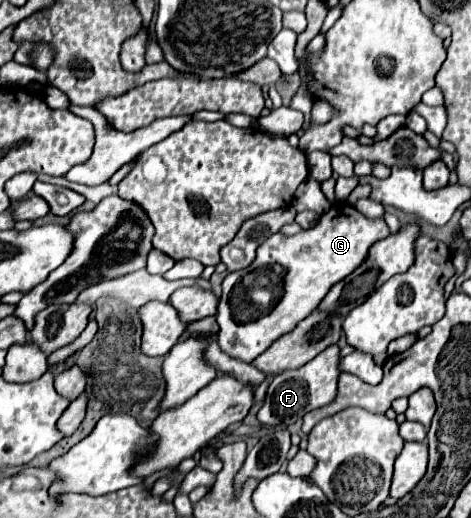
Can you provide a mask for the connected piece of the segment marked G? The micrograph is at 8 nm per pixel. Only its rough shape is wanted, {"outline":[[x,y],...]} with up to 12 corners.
{"outline":[[335,202],[223,280],[219,348],[253,362],[387,236]]}

